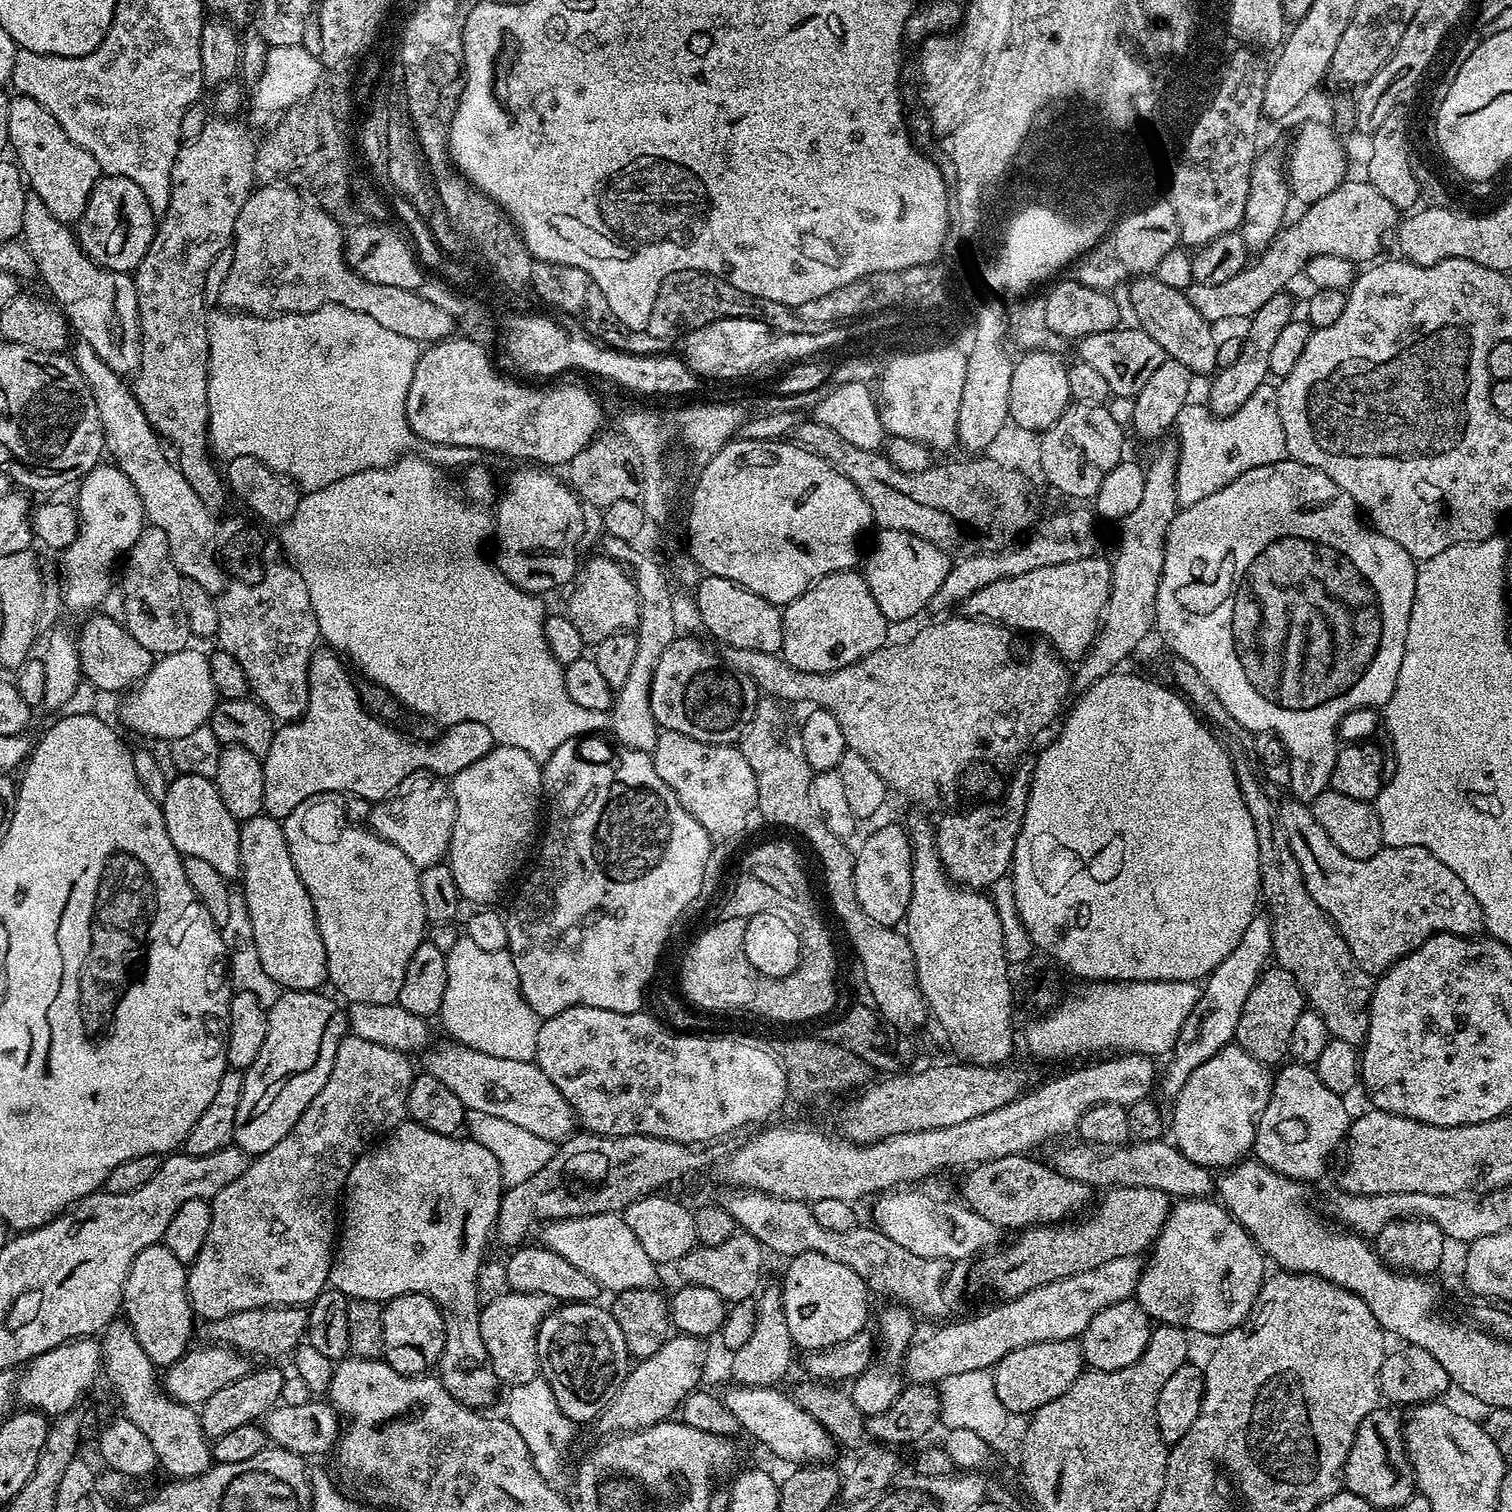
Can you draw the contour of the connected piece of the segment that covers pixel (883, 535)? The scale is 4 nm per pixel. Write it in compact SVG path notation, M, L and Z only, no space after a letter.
M880 528L877 533L872 549L867 549L864 568L862 564L864 580L870 586L870 594L874 594L874 602L878 602L878 610L889 622L912 620L938 594L938 586L942 586L950 567L949 553L906 530Z

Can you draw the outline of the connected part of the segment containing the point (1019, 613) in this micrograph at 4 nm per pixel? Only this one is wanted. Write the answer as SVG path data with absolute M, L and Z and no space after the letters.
M1097 554L1058 566L1042 566L1030 574L990 582L963 600L963 615L1003 624L1017 633L1037 632L1037 637L1047 641L1065 661L1079 662L1096 639L1112 589L1112 566L1102 557Z

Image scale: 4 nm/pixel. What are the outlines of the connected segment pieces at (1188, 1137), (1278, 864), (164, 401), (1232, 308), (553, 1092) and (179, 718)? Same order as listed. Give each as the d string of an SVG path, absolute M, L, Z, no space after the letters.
M1233 1042L1218 1050L1210 1062L1203 1062L1190 1074L1181 1092L1174 1098L1173 1104L1176 1105L1172 1108L1172 1116L1170 1112L1170 1136L1172 1132L1171 1139L1177 1150L1186 1154L1190 1162L1211 1170L1227 1170L1233 1164L1240 1163L1253 1151L1258 1122L1272 1097L1273 1079L1273 1073L1246 1054L1239 1044Z
M1229 739L1226 747L1242 790L1242 802L1246 802L1246 810L1250 810L1250 822L1254 822L1254 834L1258 838L1260 890L1263 903L1268 903L1266 912L1272 922L1275 963L1294 974L1311 1011L1318 1013L1326 1022L1329 1037L1363 1045L1370 1026L1368 1011L1372 1005L1374 978L1362 970L1358 962L1354 962L1350 946L1346 946L1332 919L1325 914L1322 906L1318 906L1318 902L1314 902L1314 898L1310 898L1298 858L1294 858L1294 850L1290 850L1290 838L1286 838L1286 826L1282 826L1277 801L1272 801L1271 794L1267 792L1269 789L1258 775L1249 753L1248 756L1244 753L1247 752L1245 745Z
M209 118L206 126L202 126L202 134L198 134L198 138L181 143L174 158L170 206L159 217L156 237L134 273L140 311L140 366L131 377L130 387L138 406L142 406L142 414L146 414L156 435L176 447L176 452L180 455L180 473L184 475L186 482L190 482L194 494L202 498L204 505L213 514L219 514L223 510L224 503L230 500L230 492L221 469L219 472L212 461L208 434L210 308L204 303L206 270L210 270L214 258L218 258L222 249L233 243L232 231L238 222L238 214L242 214L246 198L254 191L252 179L257 179L258 176L257 147L257 141L252 141L247 126L240 118Z
M1345 179L1326 198L1307 205L1303 209L1305 212L1293 224L1291 221L1281 228L1272 243L1257 255L1260 257L1257 260L1255 257L1234 278L1213 284L1195 281L1184 290L1190 304L1213 326L1219 326L1223 320L1244 322L1262 310L1274 294L1285 291L1289 287L1287 284L1296 275L1299 277L1316 256L1334 254L1334 258L1346 258L1353 262L1375 261L1381 255L1379 252L1384 239L1387 236L1389 239L1390 233L1397 227L1398 210L1388 199L1382 198L1382 194L1378 194L1367 179L1352 179Z
M447 1043L429 1047L423 1053L423 1071L445 1084L468 1112L494 1114L494 1118L502 1118L502 1122L514 1122L514 1126L522 1126L522 1130L530 1130L530 1134L553 1142L563 1142L573 1135L578 1124L576 1113L566 1098L562 1098L558 1086L546 1078L535 1062L494 1058L494 1054L479 1052L466 1044Z
M195 646L183 648L169 656L161 655L147 676L124 698L120 704L120 716L125 726L133 728L140 736L153 736L165 742L186 738L186 734L205 727L218 703L208 656L200 653Z

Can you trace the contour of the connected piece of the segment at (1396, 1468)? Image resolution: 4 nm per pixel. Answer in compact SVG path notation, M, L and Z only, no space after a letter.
M1378 1406L1366 1418L1362 1418L1362 1426L1358 1426L1354 1446L1350 1446L1342 1473L1343 1487L1358 1494L1358 1498L1366 1498L1366 1502L1370 1502L1376 1510L1402 1506L1417 1491L1416 1476L1408 1460L1408 1449L1404 1446L1402 1420L1387 1410L1392 1411Z

